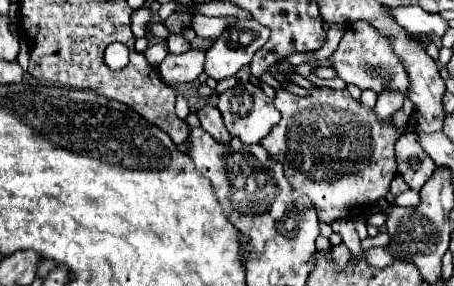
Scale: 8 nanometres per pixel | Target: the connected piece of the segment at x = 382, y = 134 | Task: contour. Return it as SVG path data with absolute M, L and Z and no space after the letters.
M279 87L275 93L275 107L281 111L281 121L269 131L261 145L279 161L293 161L293 169L287 167L285 175L297 195L307 195L313 201L321 221L333 223L337 219L357 219L367 207L389 193L389 183L397 175L395 141L401 135L393 125L393 117L381 121L375 115L375 109L367 107L363 101L355 101L347 89L337 91L331 87L313 87L305 97Z

